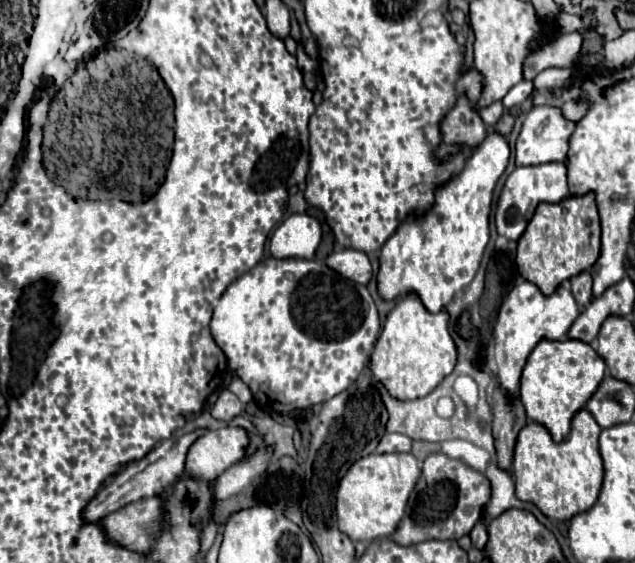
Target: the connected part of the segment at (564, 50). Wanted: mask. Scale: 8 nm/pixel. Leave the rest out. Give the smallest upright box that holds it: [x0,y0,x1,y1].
[523,31,585,81]

